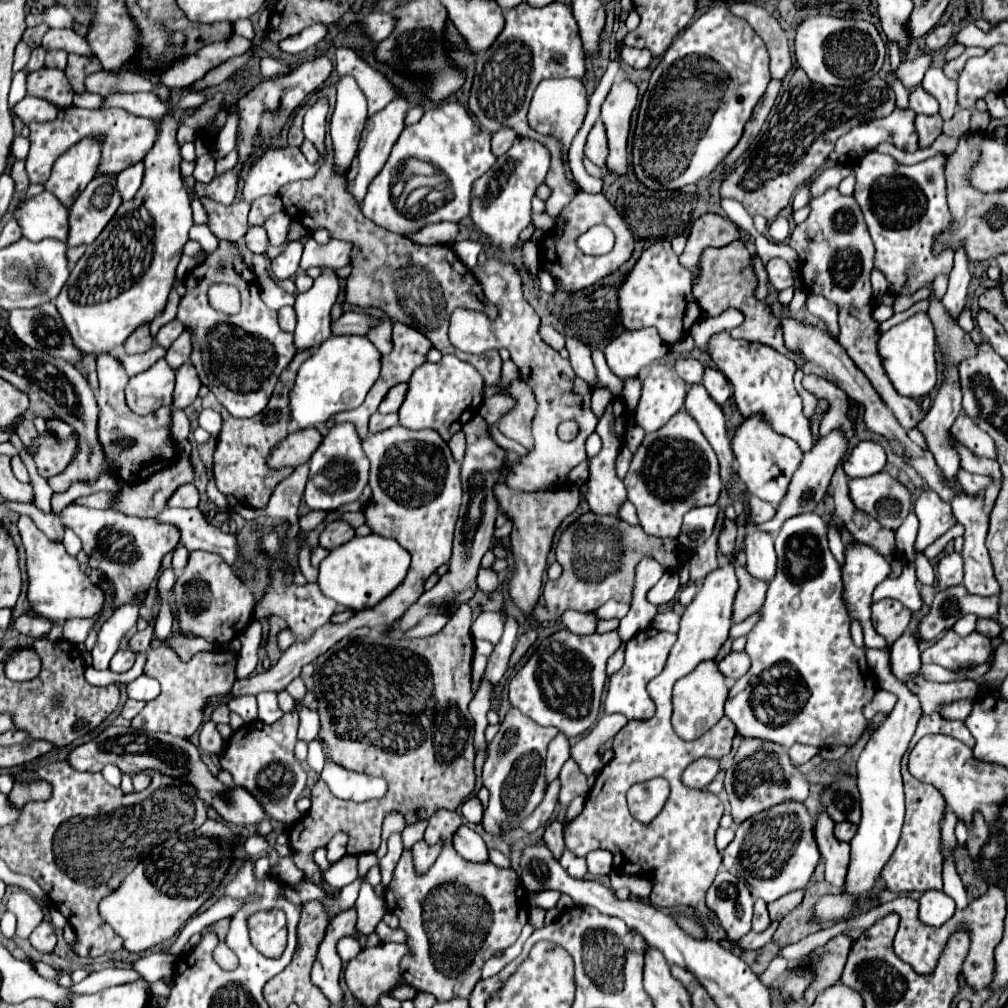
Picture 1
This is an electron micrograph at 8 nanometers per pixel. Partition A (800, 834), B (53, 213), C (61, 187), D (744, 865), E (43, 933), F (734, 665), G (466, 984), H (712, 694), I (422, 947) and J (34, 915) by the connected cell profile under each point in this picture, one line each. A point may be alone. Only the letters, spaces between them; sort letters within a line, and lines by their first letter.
A D
B
C
E
F
G I
H
J

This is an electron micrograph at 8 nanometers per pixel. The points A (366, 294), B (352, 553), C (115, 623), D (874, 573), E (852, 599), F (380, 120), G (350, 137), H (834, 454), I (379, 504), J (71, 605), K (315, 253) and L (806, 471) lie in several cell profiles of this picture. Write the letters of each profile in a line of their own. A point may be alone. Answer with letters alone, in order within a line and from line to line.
A
B
C
D E
F
G
H L
I
J
K

